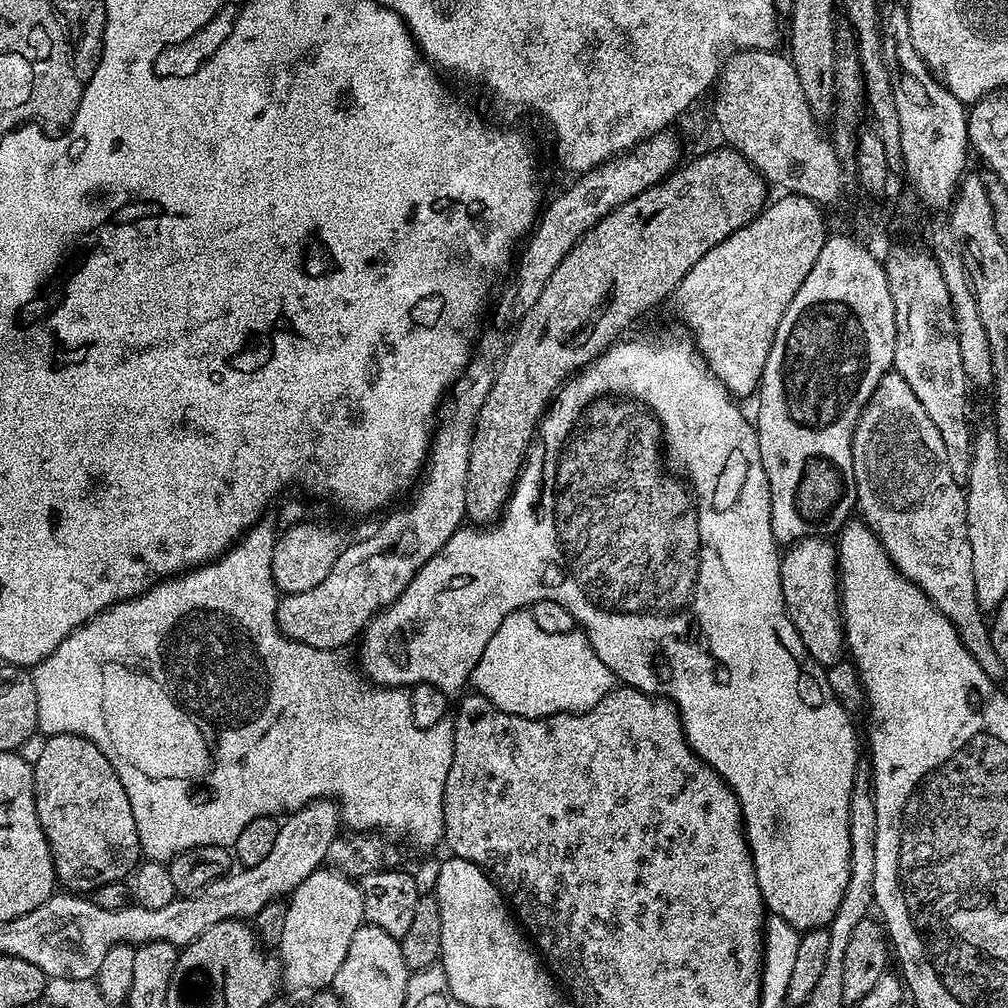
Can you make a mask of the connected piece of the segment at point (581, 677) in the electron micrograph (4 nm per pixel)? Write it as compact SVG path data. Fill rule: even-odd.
M521 610L511 612L502 626L494 630L494 638L486 642L486 650L472 671L470 684L479 695L498 706L498 710L541 720L559 712L590 710L612 691L614 677L583 631L546 634L534 622L531 611Z

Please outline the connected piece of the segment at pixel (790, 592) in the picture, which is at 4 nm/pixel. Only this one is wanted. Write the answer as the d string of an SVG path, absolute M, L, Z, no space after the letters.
M823 536L796 541L780 557L780 581L788 617L794 622L810 658L821 666L845 659L844 617L840 614L836 544Z

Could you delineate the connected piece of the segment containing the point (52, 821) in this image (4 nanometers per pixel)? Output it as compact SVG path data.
M50 736L38 762L32 765L32 781L38 822L52 851L57 881L72 894L91 894L110 882L127 881L142 860L140 835L136 832L134 810L130 810L130 798L126 798L126 790L122 790L122 782L106 754L81 736Z

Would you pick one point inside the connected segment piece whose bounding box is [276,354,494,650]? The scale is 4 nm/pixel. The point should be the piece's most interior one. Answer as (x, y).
(369, 576)

